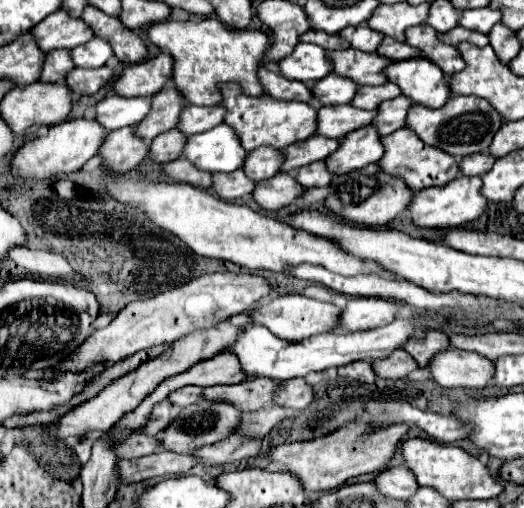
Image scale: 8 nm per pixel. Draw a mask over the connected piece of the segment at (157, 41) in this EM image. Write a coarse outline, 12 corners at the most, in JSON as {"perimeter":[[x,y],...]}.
{"perimeter":[[216,18],[164,20],[148,40],[174,58],[188,104],[220,104],[220,82],[264,94],[270,38]]}

